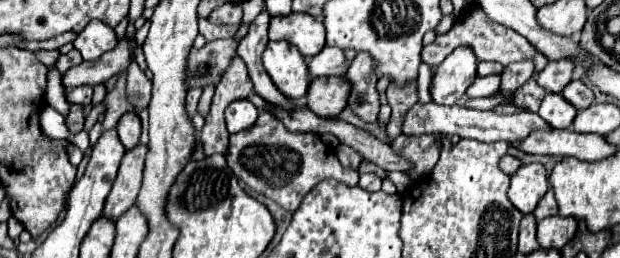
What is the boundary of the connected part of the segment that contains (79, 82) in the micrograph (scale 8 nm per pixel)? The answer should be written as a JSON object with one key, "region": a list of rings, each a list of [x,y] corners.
{"region":[[[123,38],[109,54],[103,54],[99,60],[93,62],[81,62],[79,66],[69,68],[63,78],[61,84],[65,90],[83,86],[83,84],[103,84],[105,80],[109,80],[113,74],[121,74],[129,68],[129,48],[133,48],[135,42],[129,42],[127,38]]]}

